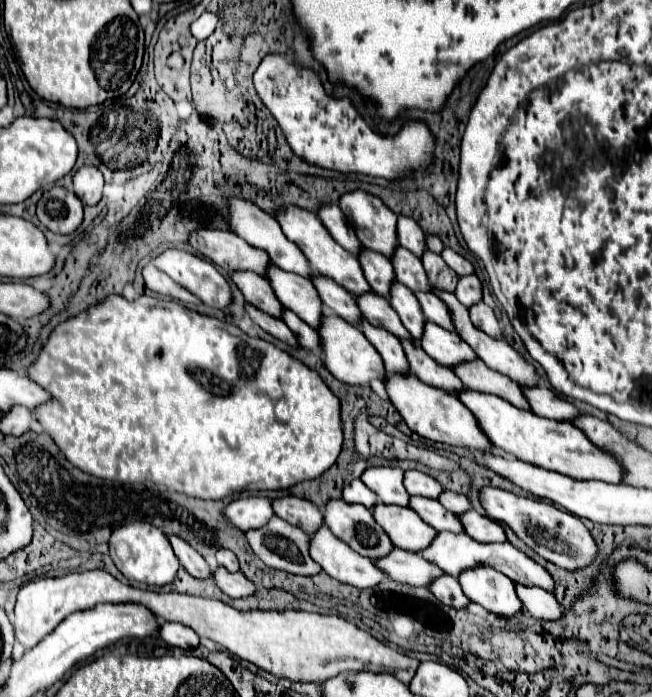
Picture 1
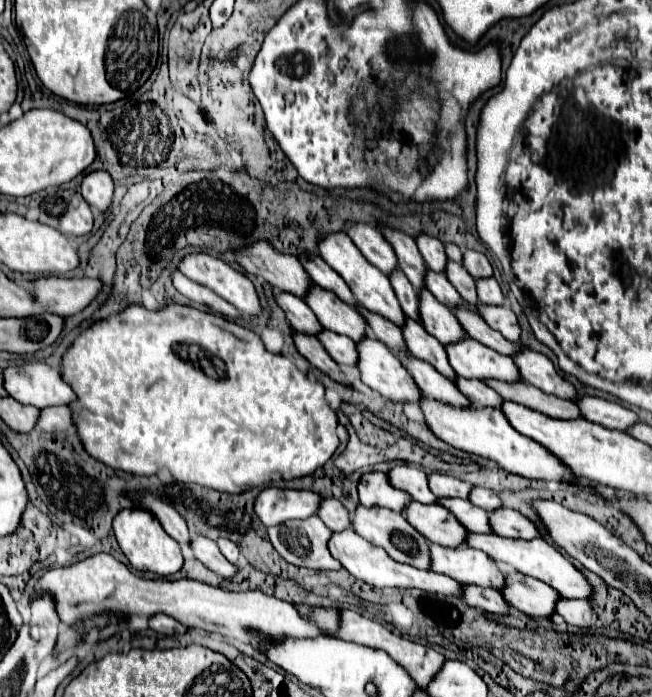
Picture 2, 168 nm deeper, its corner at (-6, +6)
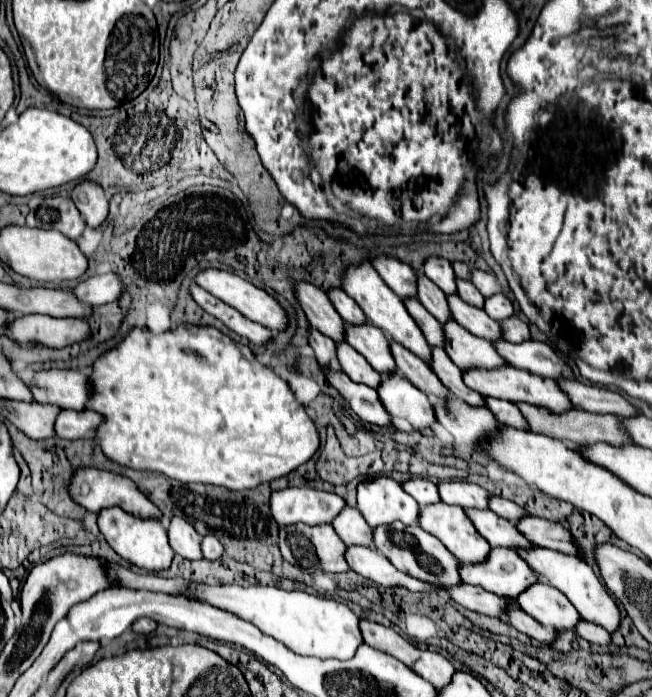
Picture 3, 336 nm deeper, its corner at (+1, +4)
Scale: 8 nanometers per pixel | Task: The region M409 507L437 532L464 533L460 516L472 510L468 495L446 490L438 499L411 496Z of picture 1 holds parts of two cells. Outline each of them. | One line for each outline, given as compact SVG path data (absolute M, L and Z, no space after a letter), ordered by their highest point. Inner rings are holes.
M446 490L445 492L441 493L438 500L446 507L446 509L454 511L458 516L472 510L471 501L468 495L455 492L453 493L453 491Z
M411 496L409 507L422 517L425 523L431 525L437 532L449 531L450 533L464 533L460 516L454 511L446 509L438 499Z

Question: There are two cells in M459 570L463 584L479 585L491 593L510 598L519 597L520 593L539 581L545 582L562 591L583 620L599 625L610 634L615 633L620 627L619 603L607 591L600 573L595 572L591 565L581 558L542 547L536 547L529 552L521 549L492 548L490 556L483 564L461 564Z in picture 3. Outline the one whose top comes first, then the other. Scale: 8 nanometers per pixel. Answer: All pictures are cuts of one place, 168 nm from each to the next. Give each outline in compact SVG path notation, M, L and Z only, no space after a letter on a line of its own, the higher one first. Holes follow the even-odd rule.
M536 547L529 552L518 549L520 557L531 566L539 574L539 580L546 584L552 585L559 591L562 591L572 605L576 607L583 620L599 625L608 633L613 634L620 627L620 609L619 603L611 593L607 591L607 587L600 576L592 569L591 565L584 562L581 558L574 557L565 553L557 553L551 549Z
M492 548L483 564L461 564L463 584L479 585L491 593L517 598L520 593L538 583L539 574L520 557L517 550Z

